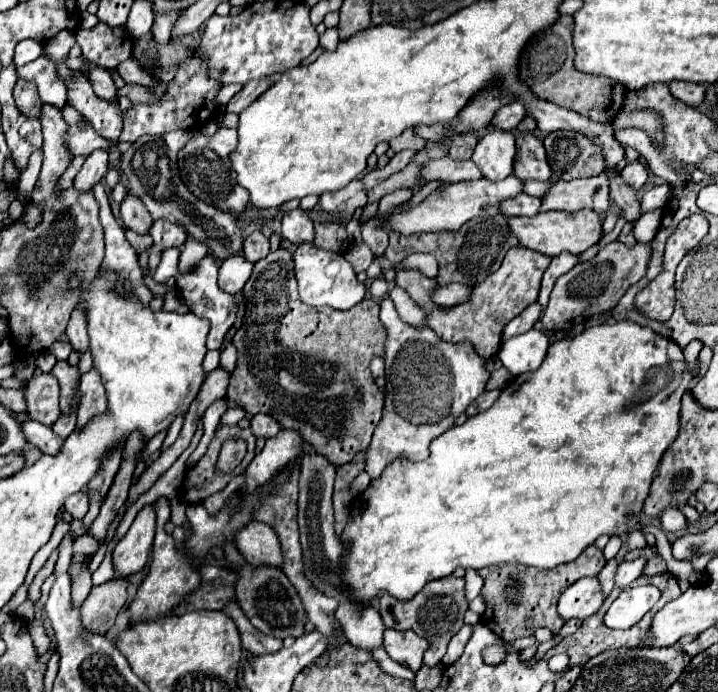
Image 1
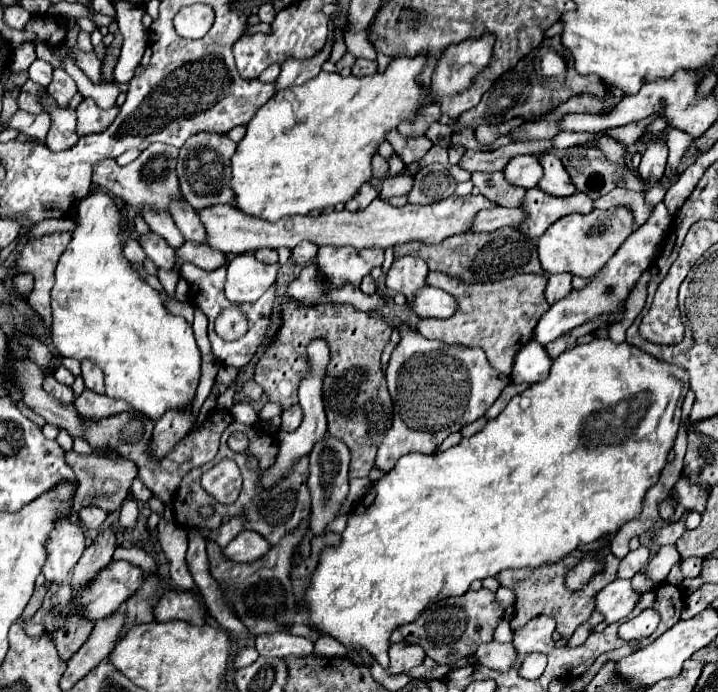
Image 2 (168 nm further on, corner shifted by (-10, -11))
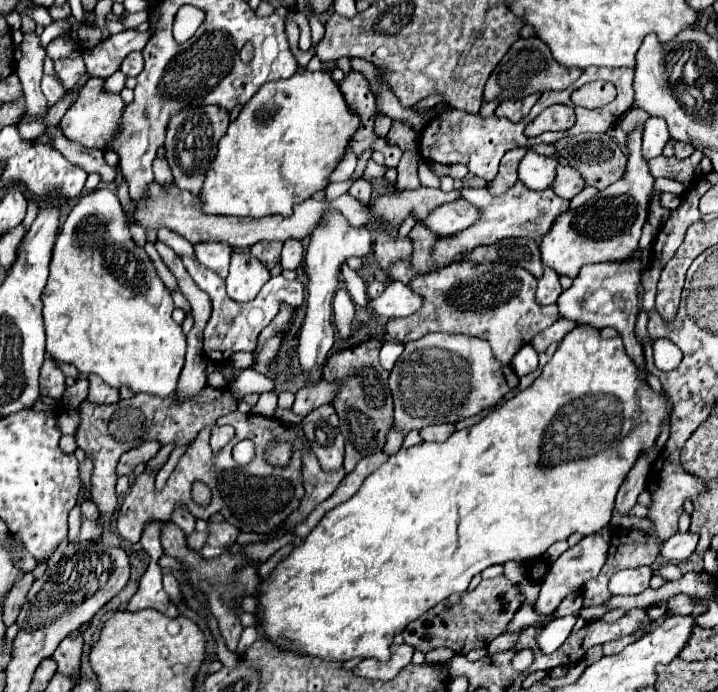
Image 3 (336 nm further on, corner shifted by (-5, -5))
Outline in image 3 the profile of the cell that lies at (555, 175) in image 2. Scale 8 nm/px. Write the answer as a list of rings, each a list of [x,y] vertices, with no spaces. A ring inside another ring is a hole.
[[[558,165],[558,173],[554,177],[554,185],[552,191],[558,197],[564,199],[572,199],[574,195],[578,195],[584,189],[584,179],[580,177],[580,173],[576,173],[570,165]]]

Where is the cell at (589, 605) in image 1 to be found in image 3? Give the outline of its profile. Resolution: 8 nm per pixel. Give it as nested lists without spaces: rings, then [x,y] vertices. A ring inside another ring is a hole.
[[[636,567],[636,569],[622,569],[610,577],[610,593],[612,595],[638,595],[648,589],[652,577],[650,567]]]

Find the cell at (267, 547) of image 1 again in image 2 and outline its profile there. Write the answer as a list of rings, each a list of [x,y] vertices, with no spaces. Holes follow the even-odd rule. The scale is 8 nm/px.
[[[241,531],[227,547],[223,547],[223,557],[237,561],[237,563],[253,563],[261,555],[265,555],[269,549],[269,543],[255,535],[255,531]]]

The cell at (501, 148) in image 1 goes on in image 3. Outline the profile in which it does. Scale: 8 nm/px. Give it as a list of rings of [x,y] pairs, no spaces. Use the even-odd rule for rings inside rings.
[[[528,151],[526,157],[522,157],[522,161],[518,163],[518,179],[528,189],[534,189],[534,191],[548,189],[554,181],[556,165],[558,165],[556,159]]]

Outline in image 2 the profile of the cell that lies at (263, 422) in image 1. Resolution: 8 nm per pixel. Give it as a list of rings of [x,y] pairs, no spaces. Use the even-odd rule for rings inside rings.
[[[291,405],[285,413],[283,413],[283,431],[295,431],[303,421],[303,411],[299,405]]]

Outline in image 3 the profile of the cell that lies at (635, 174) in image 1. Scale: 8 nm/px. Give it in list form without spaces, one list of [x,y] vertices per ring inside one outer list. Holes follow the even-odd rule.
[[[650,117],[644,123],[644,137],[642,137],[642,157],[646,157],[646,161],[662,155],[662,149],[666,145],[666,141],[670,139],[666,121],[660,117]]]

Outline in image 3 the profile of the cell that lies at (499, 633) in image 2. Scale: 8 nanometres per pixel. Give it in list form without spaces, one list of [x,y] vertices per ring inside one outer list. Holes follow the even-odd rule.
[[[523,605],[508,625],[506,632],[512,632],[521,626],[532,625],[545,620],[547,620],[547,615],[545,617],[544,615],[539,615],[530,605]]]

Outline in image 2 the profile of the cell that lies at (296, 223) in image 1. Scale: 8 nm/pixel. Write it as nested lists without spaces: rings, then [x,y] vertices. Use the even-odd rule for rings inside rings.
[[[307,241],[299,243],[297,247],[291,249],[291,261],[293,261],[293,265],[299,265],[299,267],[309,265],[309,263],[315,259],[317,249],[319,249],[319,247],[315,247],[313,243],[307,243]]]

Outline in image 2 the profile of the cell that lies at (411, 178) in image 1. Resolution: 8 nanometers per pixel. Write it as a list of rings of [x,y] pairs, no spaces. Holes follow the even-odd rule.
[[[409,173],[387,177],[383,181],[383,187],[381,187],[379,197],[381,199],[389,199],[389,197],[395,197],[395,195],[405,195],[405,193],[411,191],[411,187],[413,187],[413,177]]]

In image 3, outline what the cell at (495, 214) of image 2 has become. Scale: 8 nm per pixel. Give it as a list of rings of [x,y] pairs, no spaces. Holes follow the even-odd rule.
[[[458,199],[454,203],[446,203],[434,209],[424,223],[434,233],[448,237],[448,235],[454,235],[474,225],[478,217],[482,217],[482,209],[474,209],[474,205],[470,205],[466,199]]]

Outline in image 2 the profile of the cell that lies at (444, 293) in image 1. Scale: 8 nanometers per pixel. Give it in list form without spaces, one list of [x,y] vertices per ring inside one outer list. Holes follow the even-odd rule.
[[[423,287],[415,293],[413,305],[407,305],[407,309],[419,319],[427,319],[427,317],[447,319],[455,313],[455,299],[451,299],[451,295],[447,295],[441,289]]]

